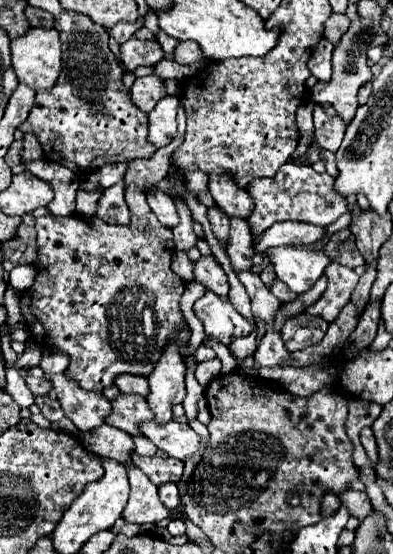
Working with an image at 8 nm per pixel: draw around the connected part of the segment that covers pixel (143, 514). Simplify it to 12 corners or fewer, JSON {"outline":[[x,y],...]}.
{"outline":[[124,466],[130,500],[122,518],[132,524],[156,524],[165,518],[185,521],[166,508],[158,488],[136,466]]}

